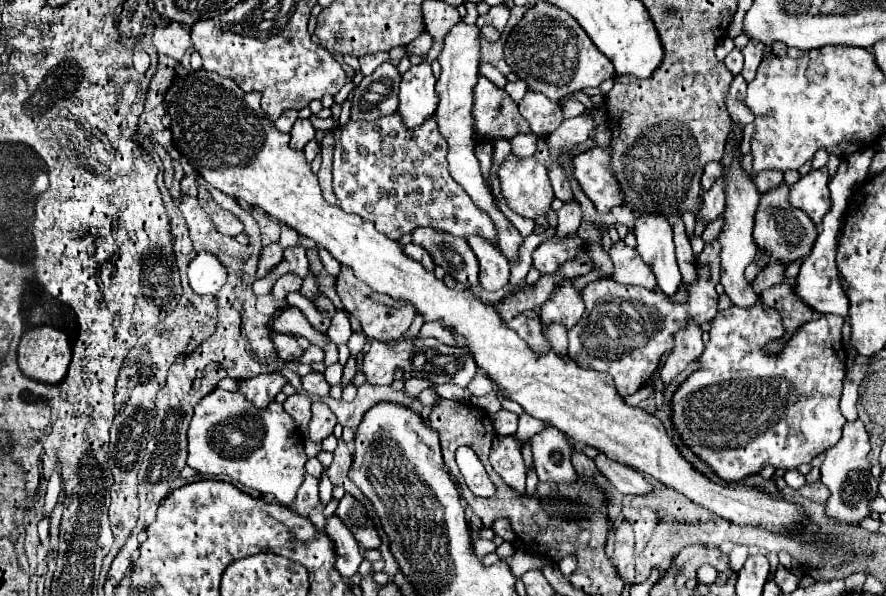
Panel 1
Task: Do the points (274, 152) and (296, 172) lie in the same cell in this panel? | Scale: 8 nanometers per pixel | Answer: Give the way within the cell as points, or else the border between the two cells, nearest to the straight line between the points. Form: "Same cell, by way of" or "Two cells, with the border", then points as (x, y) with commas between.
Same cell, by way of (287, 159)

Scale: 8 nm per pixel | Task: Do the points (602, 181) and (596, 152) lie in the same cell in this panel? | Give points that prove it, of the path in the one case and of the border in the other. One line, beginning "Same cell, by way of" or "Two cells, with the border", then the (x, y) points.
Same cell, by way of (596, 167)

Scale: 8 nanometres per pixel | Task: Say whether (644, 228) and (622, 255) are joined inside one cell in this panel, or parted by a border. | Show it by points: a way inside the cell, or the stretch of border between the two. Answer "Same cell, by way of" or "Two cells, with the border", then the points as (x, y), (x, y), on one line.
Two cells, with the border (636, 248), (638, 255), (653, 270), (656, 276), (657, 288)

